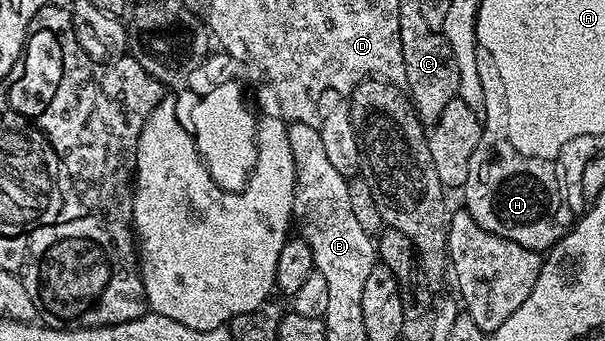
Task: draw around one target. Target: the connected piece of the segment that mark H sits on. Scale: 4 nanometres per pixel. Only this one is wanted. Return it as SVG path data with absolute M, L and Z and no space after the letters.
M495 76L485 77L482 96L486 96L486 112L482 115L484 131L478 140L478 148L474 148L474 156L470 156L470 176L466 176L466 184L462 187L462 194L464 194L464 202L462 202L463 209L468 210L470 216L474 216L474 220L478 220L478 224L482 224L482 228L486 232L494 232L506 240L514 240L514 244L522 244L522 248L530 248L537 252L547 252L556 245L558 240L562 240L562 236L568 234L568 231L572 229L578 215L585 209L586 199L584 197L584 189L582 188L582 172L584 171L584 167L583 165L577 164L577 166L564 166L561 170L555 170L552 164L540 164L537 165L540 166L537 170L516 170L516 162L519 163L521 161L521 156L514 147L508 144L508 113L506 112L506 100L504 99L502 80Z

